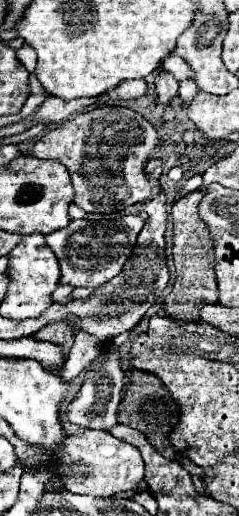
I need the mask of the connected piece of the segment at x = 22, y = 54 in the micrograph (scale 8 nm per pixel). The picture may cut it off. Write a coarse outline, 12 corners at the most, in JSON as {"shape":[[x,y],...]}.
{"shape":[[29,46],[17,50],[17,60],[33,74],[35,54]]}

